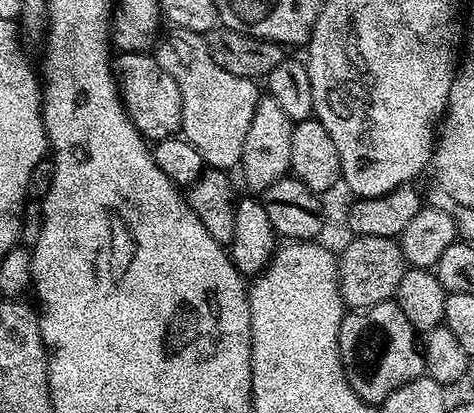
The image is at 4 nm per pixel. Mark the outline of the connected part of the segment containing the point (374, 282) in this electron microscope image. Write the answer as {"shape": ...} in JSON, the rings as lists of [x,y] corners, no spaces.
{"shape":[[[357,236],[340,252],[337,262],[337,285],[346,309],[370,308],[384,300],[393,300],[399,282],[407,270],[400,243],[392,236]]]}

